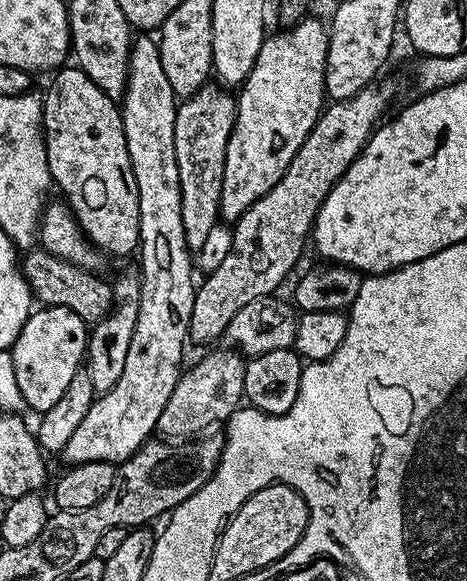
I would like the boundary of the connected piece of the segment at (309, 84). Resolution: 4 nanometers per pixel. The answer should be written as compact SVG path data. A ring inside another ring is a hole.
M306 17L293 27L278 30L278 35L270 34L259 49L257 64L251 69L245 82L239 88L237 101L237 120L231 137L227 141L227 153L223 165L223 193L221 194L221 219L236 221L259 197L266 195L287 173L287 165L299 153L299 145L311 133L315 121L320 117L327 103L325 94L325 62L329 48L328 26L314 17Z

